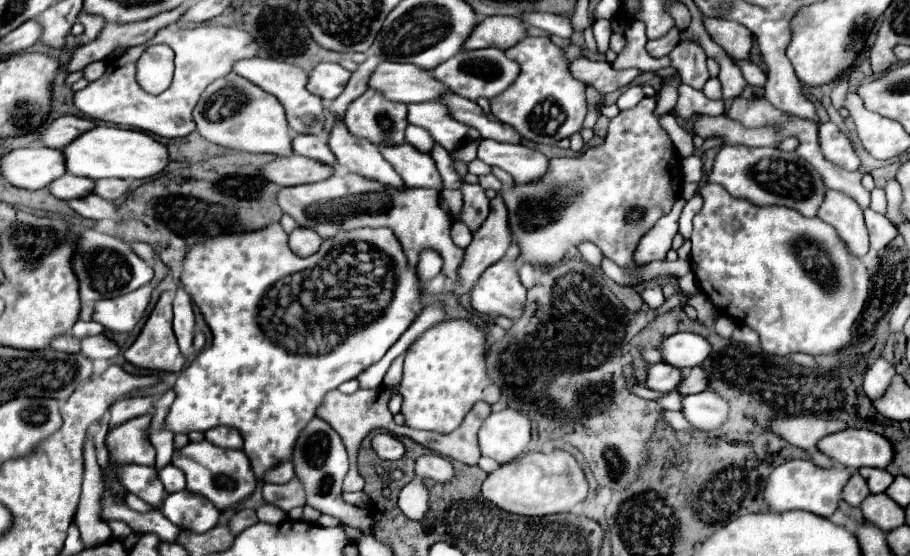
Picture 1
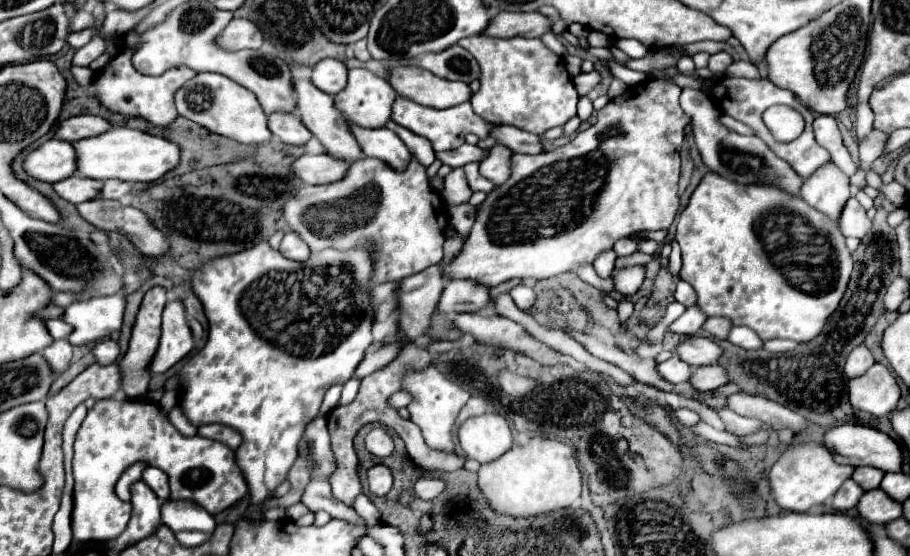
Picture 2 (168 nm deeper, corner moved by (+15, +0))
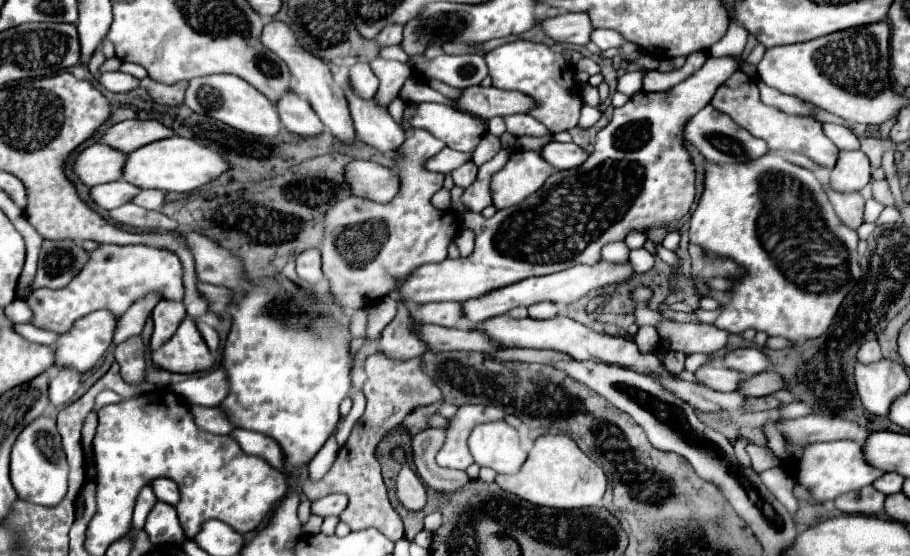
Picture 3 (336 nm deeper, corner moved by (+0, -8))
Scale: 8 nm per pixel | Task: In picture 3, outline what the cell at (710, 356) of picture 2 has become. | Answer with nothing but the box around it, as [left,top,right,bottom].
[722,347,770,375]

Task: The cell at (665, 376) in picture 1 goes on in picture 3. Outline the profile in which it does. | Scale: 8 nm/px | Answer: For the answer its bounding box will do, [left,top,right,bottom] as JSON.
[694,365,742,391]

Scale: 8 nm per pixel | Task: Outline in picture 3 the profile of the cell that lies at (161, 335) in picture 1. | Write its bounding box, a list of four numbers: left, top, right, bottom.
[150,299,186,351]

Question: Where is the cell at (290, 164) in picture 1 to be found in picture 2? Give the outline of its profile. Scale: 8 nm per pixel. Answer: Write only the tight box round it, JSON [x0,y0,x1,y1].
[293,153,351,185]

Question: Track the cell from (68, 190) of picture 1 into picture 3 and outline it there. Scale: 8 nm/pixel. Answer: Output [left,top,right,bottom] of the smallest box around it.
[90,181,140,209]

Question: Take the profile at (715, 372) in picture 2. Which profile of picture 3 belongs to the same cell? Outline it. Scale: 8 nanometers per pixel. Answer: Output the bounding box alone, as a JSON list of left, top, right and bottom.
[738,371,784,397]

